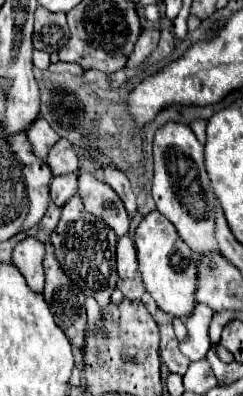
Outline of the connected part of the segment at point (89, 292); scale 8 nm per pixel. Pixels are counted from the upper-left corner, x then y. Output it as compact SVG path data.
M80 196L68 200L66 206L62 208L60 224L52 232L52 246L64 274L68 274L68 278L72 278L72 282L76 282L86 296L94 296L100 308L106 308L110 304L110 294L116 288L118 280L116 234L110 226L106 226L102 220L84 210Z

